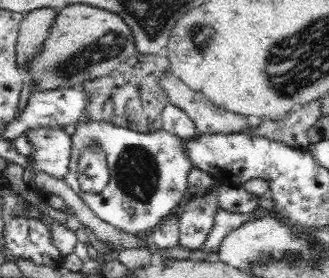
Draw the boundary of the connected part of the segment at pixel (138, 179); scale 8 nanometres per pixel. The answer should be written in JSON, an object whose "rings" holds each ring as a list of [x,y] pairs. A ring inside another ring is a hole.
{"rings":[[[83,118],[75,123],[73,134],[69,135],[73,149],[64,179],[101,220],[130,234],[141,231],[149,233],[161,218],[174,212],[190,186],[189,174],[197,168],[189,153],[193,137],[196,136],[181,137],[165,129],[143,134],[110,122]],[[91,141],[99,141],[107,151],[110,179],[103,190],[87,194],[76,182],[76,157],[80,148]]]}

